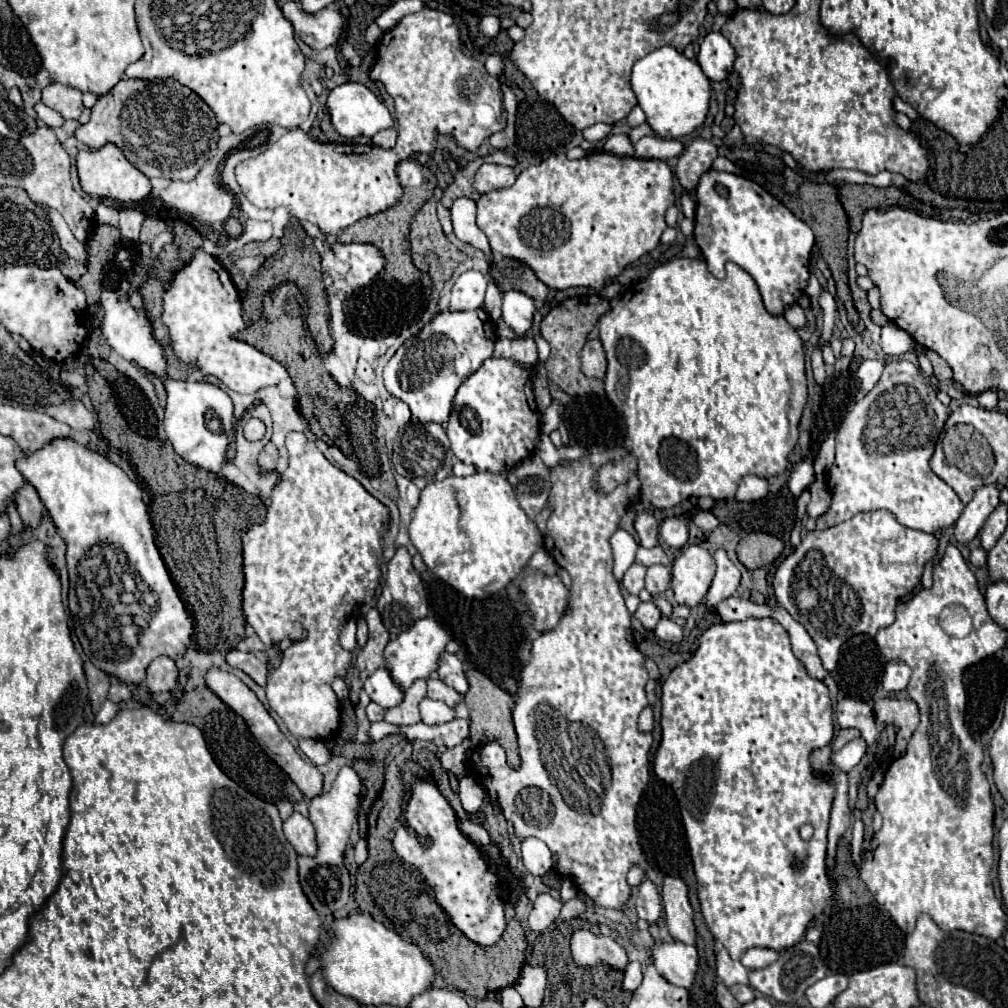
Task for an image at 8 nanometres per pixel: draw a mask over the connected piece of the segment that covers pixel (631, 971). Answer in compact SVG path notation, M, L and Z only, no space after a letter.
M629 962L629 964L627 964L627 968L625 968L623 988L633 992L635 988L639 988L641 980L643 980L643 968L641 968L641 964L639 964L639 962Z

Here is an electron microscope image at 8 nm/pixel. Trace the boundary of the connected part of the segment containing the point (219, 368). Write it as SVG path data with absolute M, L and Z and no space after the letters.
M201 248L195 250L191 262L175 274L163 296L163 324L169 328L171 348L177 360L195 366L203 376L219 378L233 392L255 394L267 386L279 384L287 378L287 370L271 356L235 338L237 332L247 328L241 312L239 292L231 276L215 256Z

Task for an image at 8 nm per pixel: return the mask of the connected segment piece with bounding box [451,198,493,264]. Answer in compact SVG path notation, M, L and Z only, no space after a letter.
M459 198L453 202L451 220L453 220L455 236L459 240L465 240L465 242L473 244L475 248L479 248L487 256L489 264L493 264L493 252L491 252L487 236L479 230L477 222L475 222L475 210L477 210L477 204L471 198Z

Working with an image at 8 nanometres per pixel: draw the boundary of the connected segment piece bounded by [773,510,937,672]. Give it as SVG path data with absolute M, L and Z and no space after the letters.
M887 510L861 512L847 522L825 530L807 532L803 542L787 556L773 578L777 602L813 636L819 646L823 666L831 672L839 660L841 644L855 634L875 636L879 628L887 628L895 622L895 608L903 596L911 594L921 584L925 564L937 554L937 538L919 530L901 526Z

